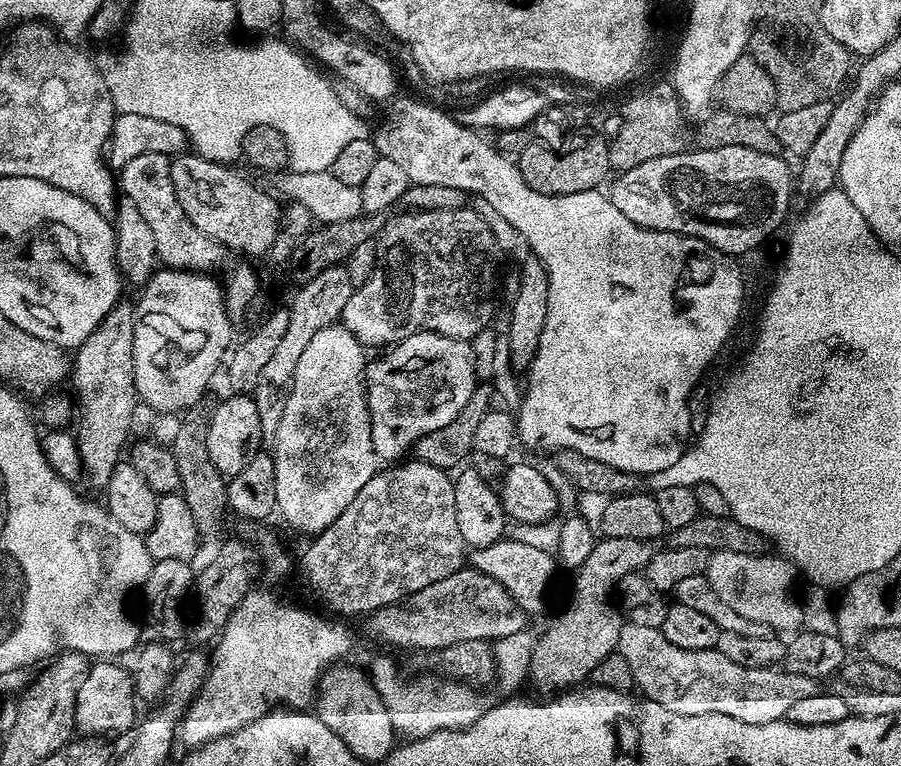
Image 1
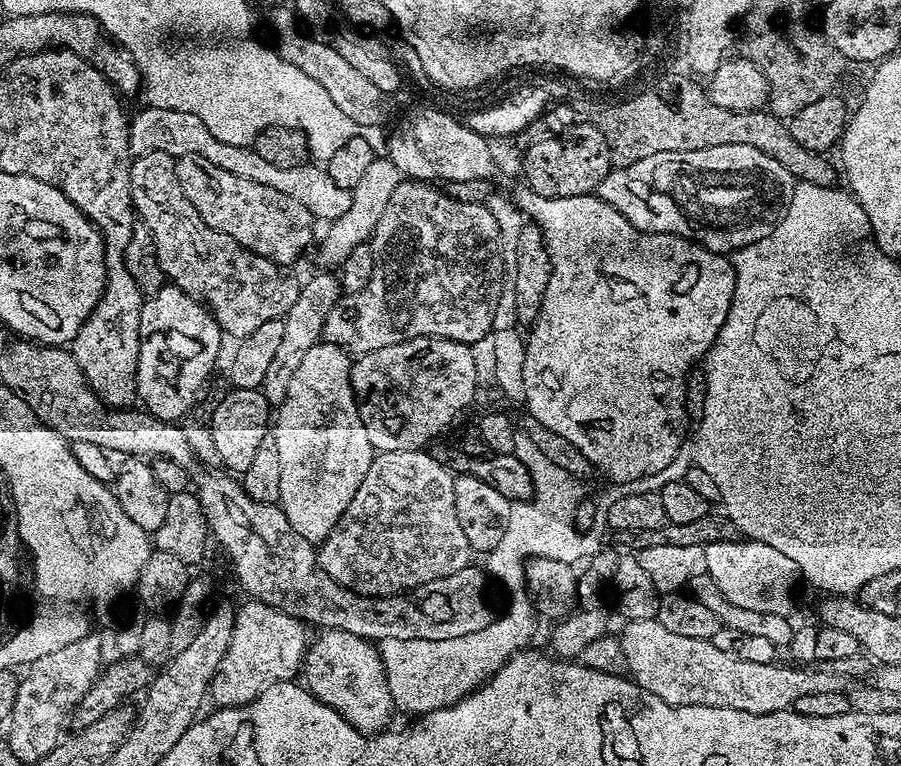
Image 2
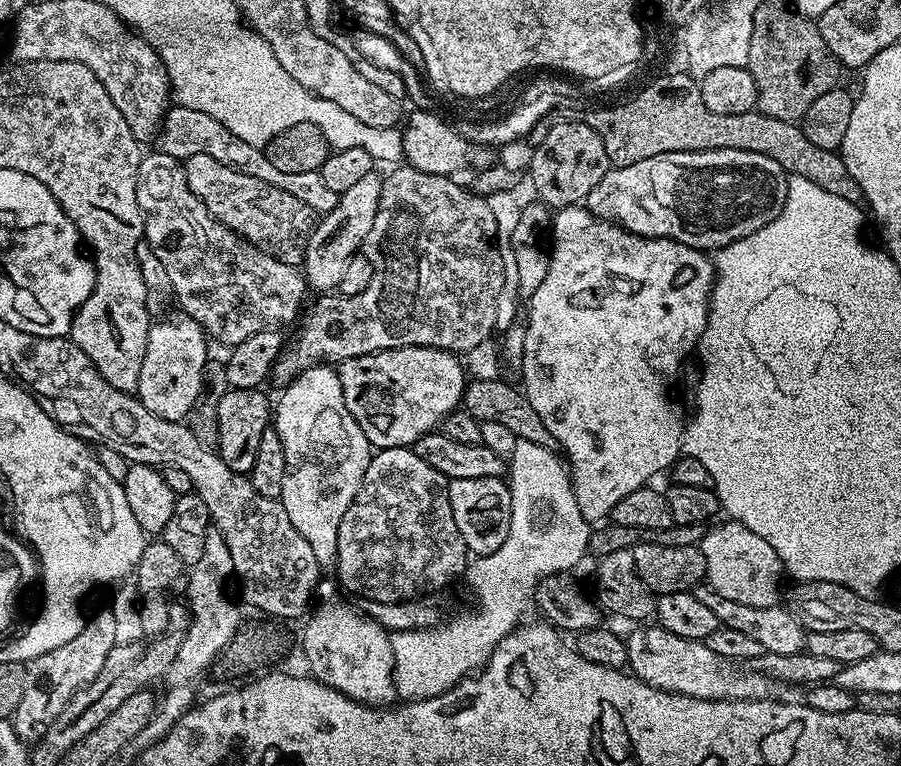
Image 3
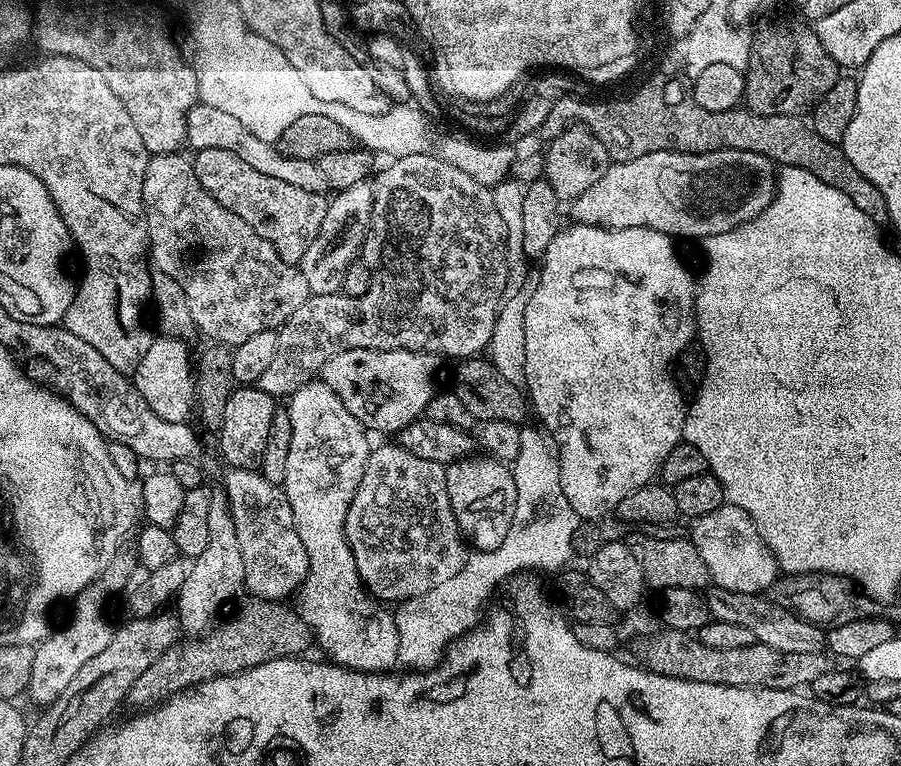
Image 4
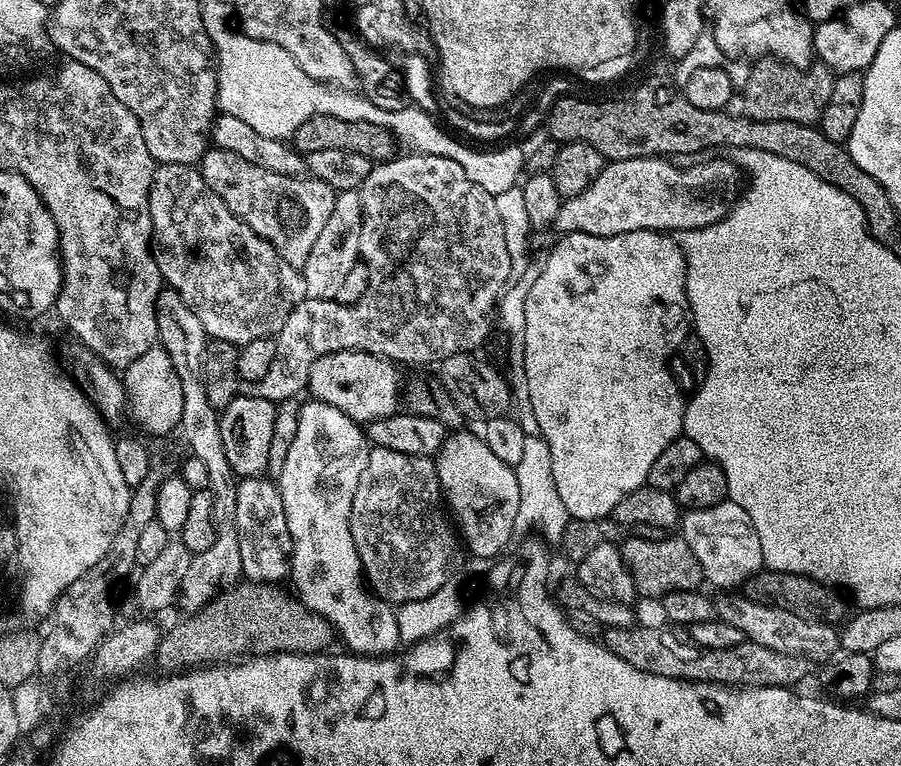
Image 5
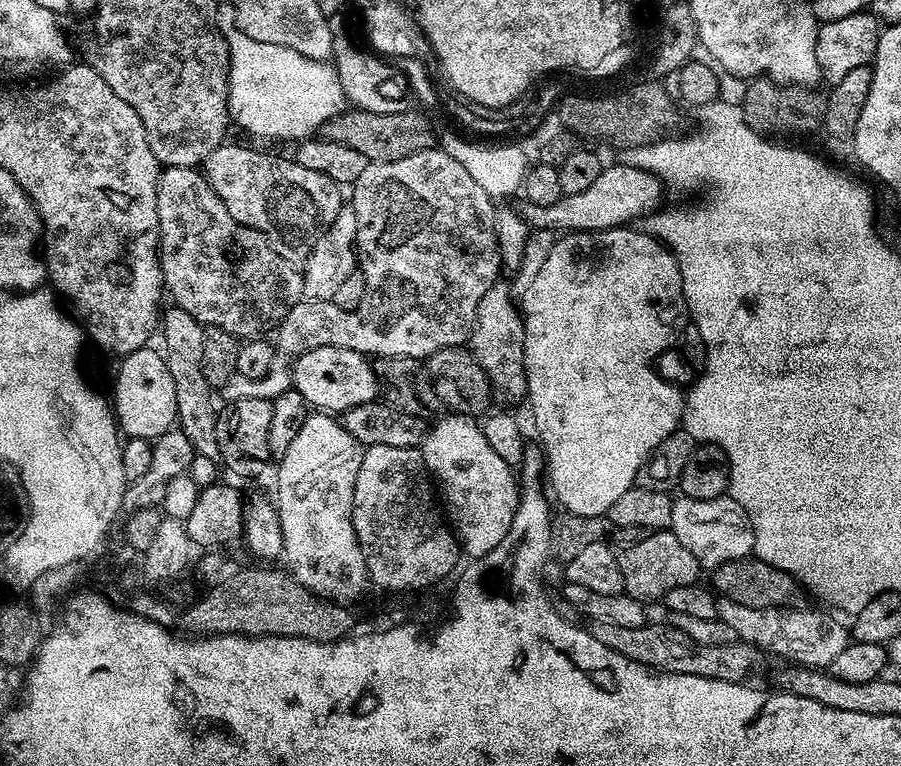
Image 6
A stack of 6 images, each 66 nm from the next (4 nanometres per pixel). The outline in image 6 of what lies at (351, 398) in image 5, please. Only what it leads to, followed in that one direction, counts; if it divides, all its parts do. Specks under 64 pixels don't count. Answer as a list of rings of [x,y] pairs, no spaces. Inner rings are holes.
[[[318,346],[306,354],[295,357],[291,367],[292,388],[302,394],[302,398],[313,409],[325,414],[343,414],[359,404],[370,404],[377,399],[378,391],[377,369],[370,363],[369,357],[363,352],[355,352],[349,348],[339,348],[338,346]]]

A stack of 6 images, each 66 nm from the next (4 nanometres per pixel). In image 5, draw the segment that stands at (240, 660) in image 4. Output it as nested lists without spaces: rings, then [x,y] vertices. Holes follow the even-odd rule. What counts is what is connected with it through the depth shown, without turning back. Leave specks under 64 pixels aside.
[[[237,582],[225,592],[219,592],[216,597],[202,610],[183,617],[181,624],[165,631],[160,638],[154,657],[155,663],[160,663],[164,670],[187,670],[197,666],[211,666],[233,658],[251,658],[254,656],[275,656],[282,652],[297,652],[300,655],[319,655],[327,648],[334,633],[332,627],[318,614],[305,607],[297,600],[291,591],[283,592],[280,584],[254,584]]]

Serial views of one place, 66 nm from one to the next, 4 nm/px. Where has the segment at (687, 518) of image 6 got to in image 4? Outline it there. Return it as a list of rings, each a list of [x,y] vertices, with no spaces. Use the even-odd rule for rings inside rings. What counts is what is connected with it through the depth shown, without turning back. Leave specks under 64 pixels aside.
[[[726,502],[718,510],[710,510],[710,514],[695,517],[691,524],[692,545],[698,554],[702,554],[709,581],[715,587],[747,596],[767,593],[768,587],[776,581],[778,575],[776,559],[744,511]]]

